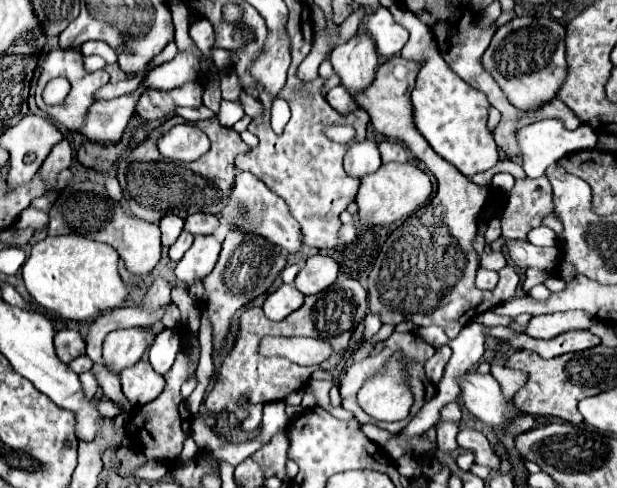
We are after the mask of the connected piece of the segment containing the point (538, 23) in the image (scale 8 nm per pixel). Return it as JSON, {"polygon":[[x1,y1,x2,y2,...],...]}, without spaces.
{"polygon":[[516,16,496,30,482,56,482,66,496,80,512,106,520,110,536,110,554,98,566,72,564,32,564,26,554,18,528,16]]}

